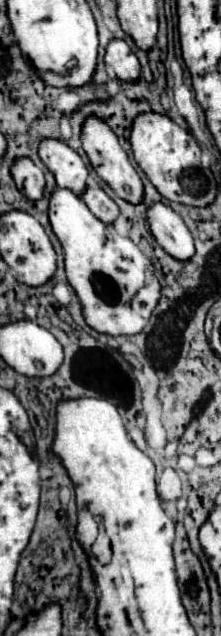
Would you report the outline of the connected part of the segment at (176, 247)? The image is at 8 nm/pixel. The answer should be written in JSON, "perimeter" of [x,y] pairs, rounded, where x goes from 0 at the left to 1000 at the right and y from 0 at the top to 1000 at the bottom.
{"perimeter":[[[701,318],[665,330],[665,346],[683,365],[719,387],[801,409],[846,409],[873,403],[873,374],[828,343],[756,321]]]}

